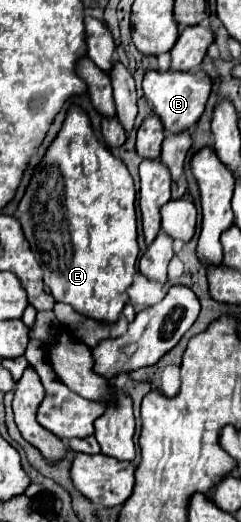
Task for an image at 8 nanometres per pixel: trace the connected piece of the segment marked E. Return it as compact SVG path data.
M71 107L65 123L51 143L45 159L37 167L31 185L27 187L21 203L21 227L31 243L55 301L71 305L79 315L99 323L115 325L121 309L129 301L127 289L137 273L137 220L136 190L133 179L121 159L117 159L93 133L89 117L79 107Z

